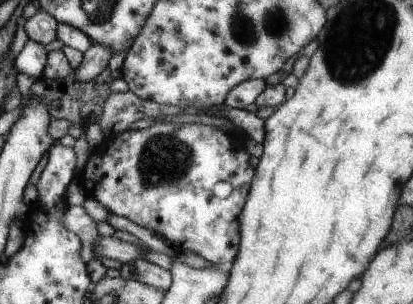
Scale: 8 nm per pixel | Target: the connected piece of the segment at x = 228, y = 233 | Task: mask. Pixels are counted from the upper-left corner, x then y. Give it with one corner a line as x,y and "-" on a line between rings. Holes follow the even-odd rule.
158,122
152,124
152,126
148,126
148,128
142,128
142,130
128,129
108,142
105,142
96,152
88,155
88,157
77,179
80,182
82,190
84,190
85,196
94,198
108,213
126,218
138,227
146,228
155,234
161,235
166,241
171,242
171,245
176,248
177,252
189,250
214,265
222,262
233,262
238,252
240,240
238,216
246,201
246,194
248,194
248,190
250,189
254,173
254,169
250,167
248,161
249,155
242,145
242,140
235,137
233,133
228,134
220,130
220,128
208,126
208,124
204,126
204,124
166,124
-
218,182
228,182
232,186
231,192
226,198
214,198
212,196
212,187
214,184
218,184

